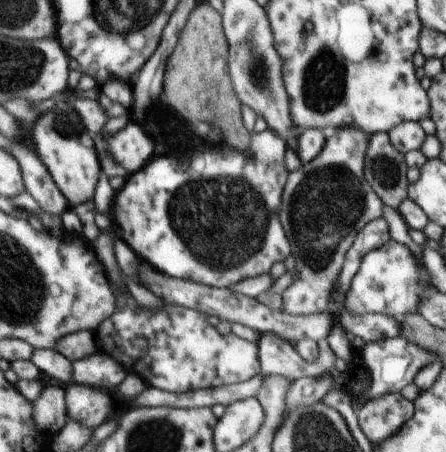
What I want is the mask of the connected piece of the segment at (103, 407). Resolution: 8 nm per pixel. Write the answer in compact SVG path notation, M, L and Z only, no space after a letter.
M73 384L67 392L67 407L70 420L78 422L82 427L97 429L106 424L107 418L113 412L113 398L111 394L91 388Z

